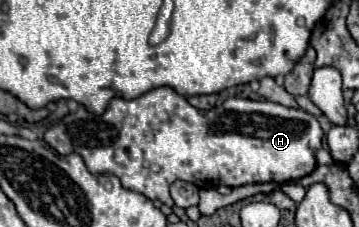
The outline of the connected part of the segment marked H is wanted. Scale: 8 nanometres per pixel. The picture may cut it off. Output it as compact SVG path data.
M157 87L139 99L111 99L103 115L93 115L85 107L79 107L75 113L69 113L53 125L45 133L45 141L61 155L77 151L85 157L85 165L93 175L117 175L125 189L143 193L151 201L161 199L165 205L173 207L169 185L175 179L191 181L201 189L217 189L219 185L239 187L247 183L287 183L313 173L317 167L315 151L323 143L323 129L319 121L303 109L291 109L271 101L229 97L219 109L213 107L201 111L189 105L187 99L171 87Z

